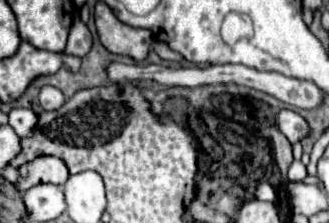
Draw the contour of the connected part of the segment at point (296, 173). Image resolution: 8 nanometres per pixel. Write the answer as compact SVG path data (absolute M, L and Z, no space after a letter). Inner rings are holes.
M293 161L287 169L287 179L289 181L301 181L301 179L305 179L305 175L307 175L305 165L301 161Z

